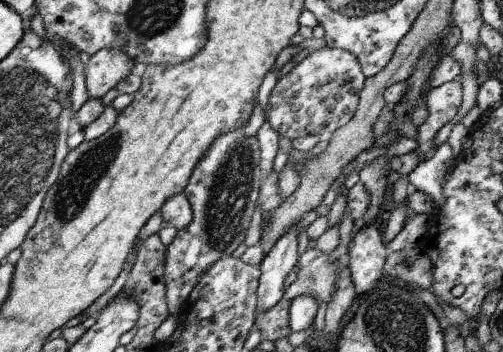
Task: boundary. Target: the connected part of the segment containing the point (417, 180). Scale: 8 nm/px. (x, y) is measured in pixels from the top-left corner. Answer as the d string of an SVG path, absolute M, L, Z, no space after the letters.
M448 142L437 147L434 156L417 167L409 174L408 180L411 188L422 190L430 194L434 200L433 212L438 212L440 206L444 204L443 184L448 172L448 164L455 160L454 152Z

